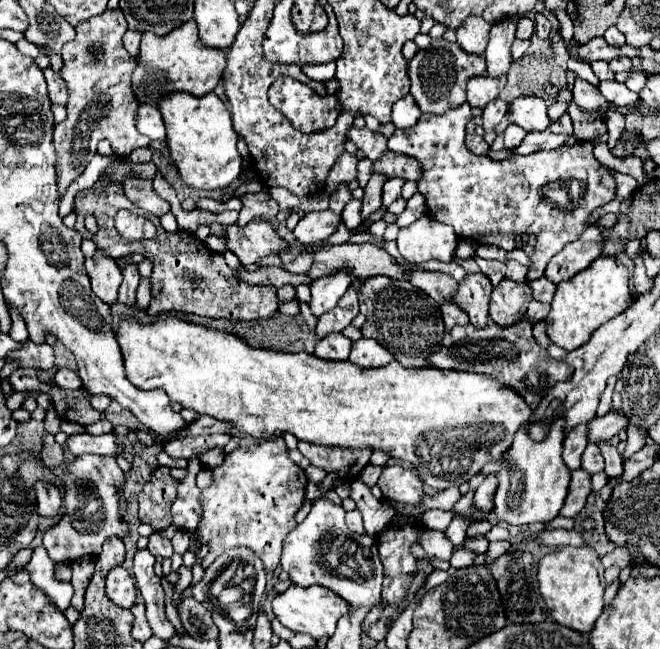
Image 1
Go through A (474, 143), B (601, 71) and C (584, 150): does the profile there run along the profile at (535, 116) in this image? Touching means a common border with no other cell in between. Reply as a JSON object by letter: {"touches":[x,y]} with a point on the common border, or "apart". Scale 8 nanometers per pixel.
{"A":"apart","B":"apart","C":"apart"}

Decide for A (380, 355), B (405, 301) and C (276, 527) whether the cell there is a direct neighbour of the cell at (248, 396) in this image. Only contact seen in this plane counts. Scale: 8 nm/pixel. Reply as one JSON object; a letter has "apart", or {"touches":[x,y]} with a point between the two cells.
{"A":{"touches":[369,367]},"B":{"touches":[409,367]},"C":{"touches":[262,440]}}

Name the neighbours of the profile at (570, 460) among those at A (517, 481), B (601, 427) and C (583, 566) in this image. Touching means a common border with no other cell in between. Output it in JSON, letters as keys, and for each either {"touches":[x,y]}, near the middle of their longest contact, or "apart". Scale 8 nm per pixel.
{"A":{"touches":[561,454]},"B":{"touches":[585,434]},"C":"apart"}

